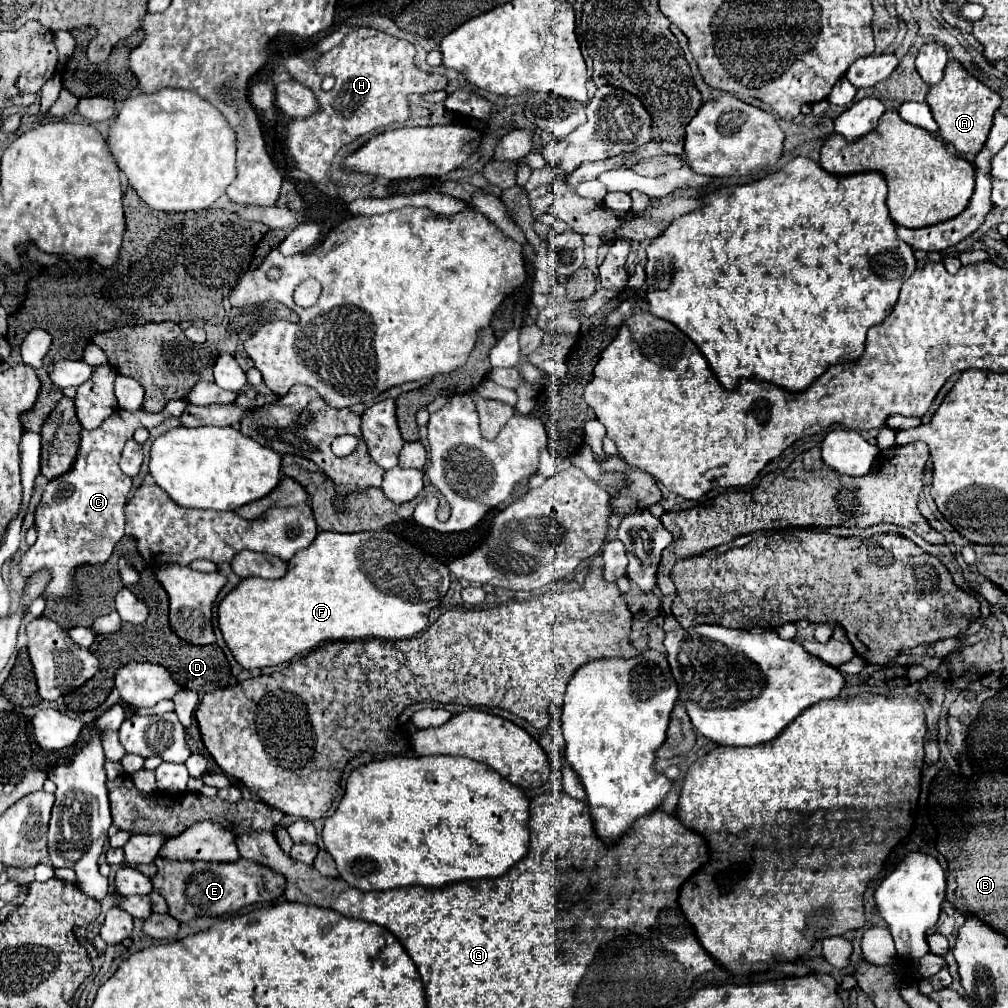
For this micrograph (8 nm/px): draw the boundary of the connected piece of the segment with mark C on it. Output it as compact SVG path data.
M187 400L169 402L163 412L147 414L143 410L131 414L127 410L117 410L109 416L99 428L83 430L81 432L81 448L73 468L51 480L43 492L41 504L35 510L35 524L37 524L37 542L29 548L29 552L21 558L21 570L27 578L37 568L49 568L53 578L45 590L45 598L65 598L77 596L73 588L73 570L79 564L97 564L105 562L115 544L123 538L125 528L125 502L131 490L131 478L125 476L119 468L121 450L127 440L133 438L135 428L143 426L151 430L153 426L161 424L165 416L179 416L183 412Z

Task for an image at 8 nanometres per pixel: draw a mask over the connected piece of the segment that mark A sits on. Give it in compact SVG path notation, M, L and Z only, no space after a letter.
M949 60L943 80L929 88L927 104L933 112L935 122L939 124L939 136L943 142L951 144L959 154L973 158L987 142L993 114L1001 106L1001 96L973 78L957 60Z

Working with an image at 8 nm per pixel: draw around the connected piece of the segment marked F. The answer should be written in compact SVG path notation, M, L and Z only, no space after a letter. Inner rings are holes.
M389 530L379 532L319 532L317 538L289 560L289 572L279 580L245 578L219 604L219 628L235 660L247 668L279 666L327 640L405 640L425 630L429 612L449 590L449 570L433 556L411 546Z

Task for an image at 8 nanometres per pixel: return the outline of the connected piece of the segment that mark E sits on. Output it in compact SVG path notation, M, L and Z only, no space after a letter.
M155 858L155 864L159 872L151 878L153 890L167 900L169 914L181 922L199 916L223 916L255 902L271 902L285 890L281 874L243 858L237 862L173 862Z

